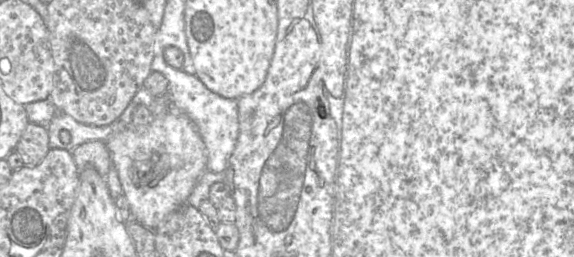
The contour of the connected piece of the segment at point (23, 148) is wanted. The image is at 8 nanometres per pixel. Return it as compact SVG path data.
M29 122L16 146L16 151L22 157L24 165L36 166L49 150L47 127Z

